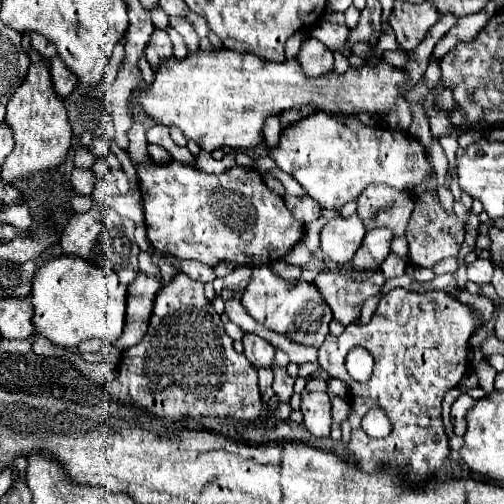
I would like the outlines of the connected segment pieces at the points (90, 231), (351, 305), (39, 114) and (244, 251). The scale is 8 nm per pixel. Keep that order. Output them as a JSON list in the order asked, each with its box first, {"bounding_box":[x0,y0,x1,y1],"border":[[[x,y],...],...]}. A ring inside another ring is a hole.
[{"bounding_box":[59,202,139,284],"border":[[[95,202],[89,212],[75,214],[69,220],[65,230],[61,232],[59,244],[61,244],[63,254],[79,256],[79,258],[87,260],[89,264],[109,268],[109,270],[117,272],[117,276],[123,284],[131,284],[135,280],[135,276],[139,274],[139,266],[137,266],[139,246],[135,242],[133,230],[135,230],[135,224],[129,218],[123,218],[117,212],[103,208],[101,204]]]},{"bounding_box":[315,270,385,324],"border":[[[381,270],[369,274],[367,278],[351,278],[339,272],[321,272],[315,278],[315,286],[327,300],[327,306],[333,312],[333,318],[341,324],[353,324],[359,318],[361,306],[367,298],[375,296],[383,286],[385,276]]]},{"bounding_box":[1,60,73,184],"border":[[[43,60],[43,64],[29,66],[25,82],[15,90],[15,94],[11,96],[11,100],[7,104],[5,122],[13,130],[15,148],[7,156],[7,160],[1,168],[3,184],[15,184],[15,182],[27,180],[33,174],[47,172],[65,162],[67,152],[71,148],[73,130],[67,120],[67,110],[63,106],[63,100],[55,94],[53,86],[51,86],[47,60]]]},{"bounding_box":[135,158,303,268],"border":[[[145,158],[143,162],[135,164],[135,170],[139,176],[139,190],[143,194],[147,236],[155,252],[169,252],[177,258],[193,258],[209,266],[227,262],[255,268],[259,264],[273,264],[281,260],[303,238],[303,226],[293,220],[283,198],[263,182],[255,168],[233,166],[223,174],[207,174],[177,160],[157,164],[151,158]]]}]

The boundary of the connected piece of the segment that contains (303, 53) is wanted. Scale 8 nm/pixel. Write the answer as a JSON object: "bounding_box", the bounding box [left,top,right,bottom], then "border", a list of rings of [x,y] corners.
{"bounding_box":[297,38,333,78],"border":[[[307,38],[301,44],[297,58],[303,64],[303,72],[311,78],[333,70],[333,52],[317,38]]]}

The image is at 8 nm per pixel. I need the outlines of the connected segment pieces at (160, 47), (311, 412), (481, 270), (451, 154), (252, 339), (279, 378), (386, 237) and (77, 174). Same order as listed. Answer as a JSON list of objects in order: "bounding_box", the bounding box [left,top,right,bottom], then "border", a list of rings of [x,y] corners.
[{"bounding_box":[145,30,173,68],"border":[[[155,30],[151,36],[151,42],[145,48],[145,58],[151,64],[151,68],[159,68],[159,64],[163,64],[163,60],[169,60],[173,56],[173,44],[167,32],[163,30]]]},{"bounding_box":[301,392,331,438],"border":[[[301,392],[301,412],[305,428],[317,436],[327,438],[331,432],[331,400],[327,392]]]},{"bounding_box":[467,258,493,284],"border":[[[477,258],[475,262],[471,262],[467,266],[467,276],[471,282],[477,282],[477,284],[487,284],[491,282],[491,276],[493,276],[493,262],[487,260],[487,258]]]},{"bounding_box":[439,138,457,184],"border":[[[441,138],[439,144],[443,146],[445,154],[447,154],[447,160],[449,160],[449,172],[447,172],[447,184],[451,182],[451,170],[455,168],[455,152],[457,152],[457,140],[455,138]]]},{"bounding_box":[247,334,275,368],"border":[[[247,334],[247,360],[255,368],[271,366],[273,352],[275,352],[275,348],[271,348],[271,344],[267,344],[267,340],[263,340],[261,336],[255,336],[255,334]]]},{"bounding_box":[273,368,293,402],"border":[[[273,368],[273,372],[275,372],[273,390],[275,390],[279,402],[289,402],[291,394],[293,394],[293,378],[287,376],[285,368]]]},{"bounding_box":[351,228,393,274],"border":[[[375,228],[365,234],[361,248],[357,250],[357,256],[351,260],[351,266],[355,272],[369,274],[381,266],[385,256],[389,254],[389,244],[393,240],[391,230],[387,228]]]},{"bounding_box":[71,168,95,194],"border":[[[75,168],[75,170],[71,172],[71,186],[73,186],[73,190],[79,192],[79,194],[91,194],[91,192],[93,192],[93,186],[95,186],[93,172],[91,172],[91,170]]]}]

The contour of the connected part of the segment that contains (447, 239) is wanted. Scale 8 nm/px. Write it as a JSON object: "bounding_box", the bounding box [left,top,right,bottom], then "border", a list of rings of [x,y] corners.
{"bounding_box":[405,194,465,268],"border":[[[433,194],[419,196],[419,200],[415,202],[415,210],[409,218],[407,230],[405,230],[405,238],[409,242],[407,260],[413,266],[433,268],[439,260],[459,254],[459,248],[463,244],[463,236],[465,236],[465,224],[459,222],[453,212],[451,214],[445,212],[441,208],[441,202],[437,200],[437,196],[433,196]]]}

